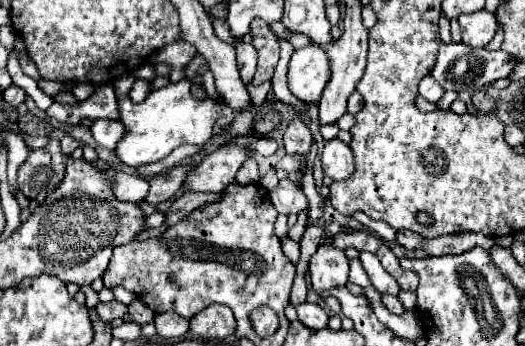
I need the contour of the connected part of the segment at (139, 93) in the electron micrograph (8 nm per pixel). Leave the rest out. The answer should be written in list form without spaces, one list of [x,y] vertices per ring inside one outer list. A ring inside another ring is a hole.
[[[143,79],[143,85],[139,85],[139,87],[137,87],[137,83],[135,83],[135,85],[131,87],[129,97],[131,97],[131,101],[133,101],[133,103],[141,103],[149,93],[151,93],[151,83]]]

